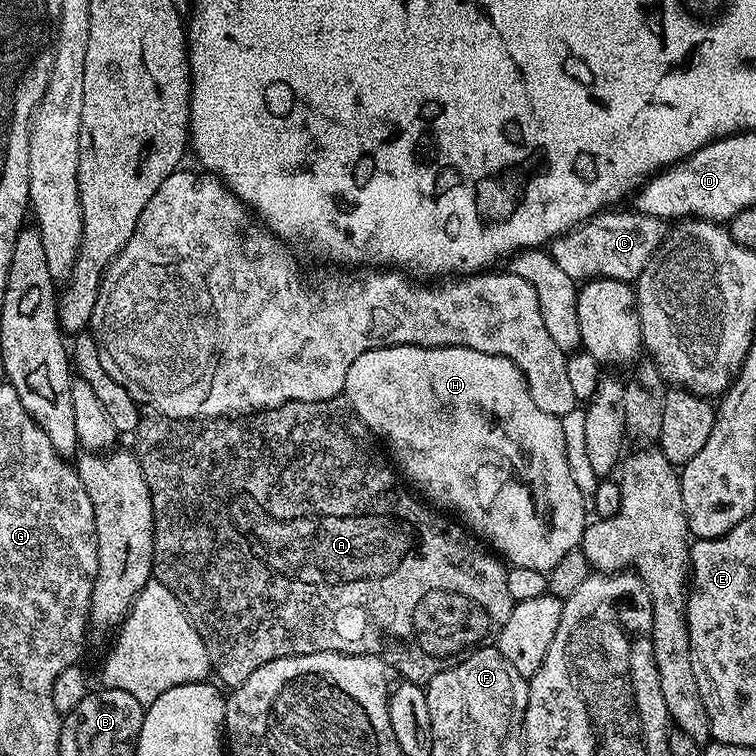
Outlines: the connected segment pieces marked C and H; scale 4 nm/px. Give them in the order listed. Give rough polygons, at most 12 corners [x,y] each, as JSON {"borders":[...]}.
{"borders":[[[601,210],[550,244],[568,277],[635,282],[665,221]],[[375,348],[342,396],[511,567],[579,548],[560,417],[469,348]]]}

